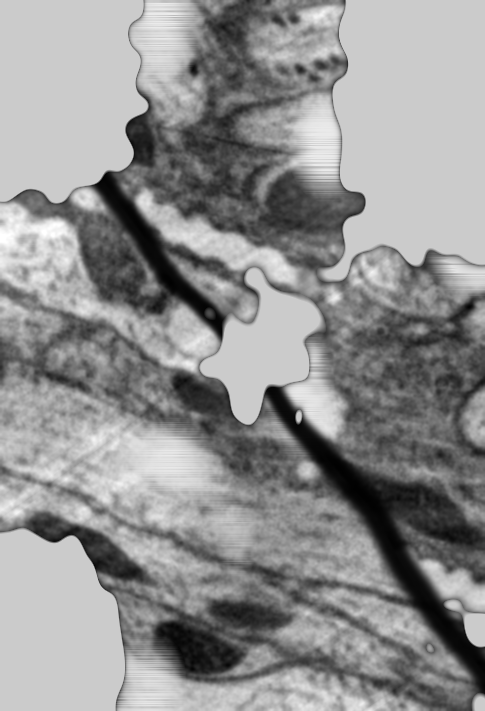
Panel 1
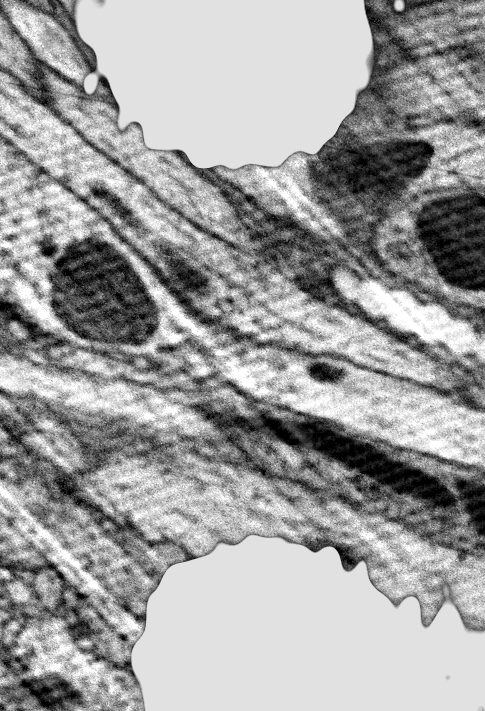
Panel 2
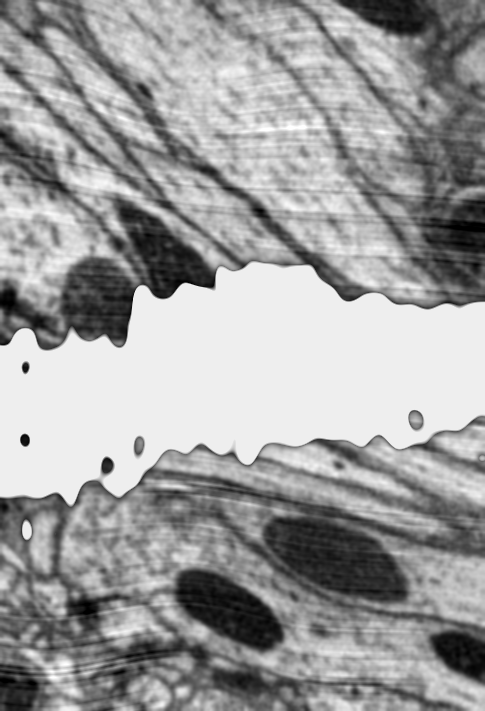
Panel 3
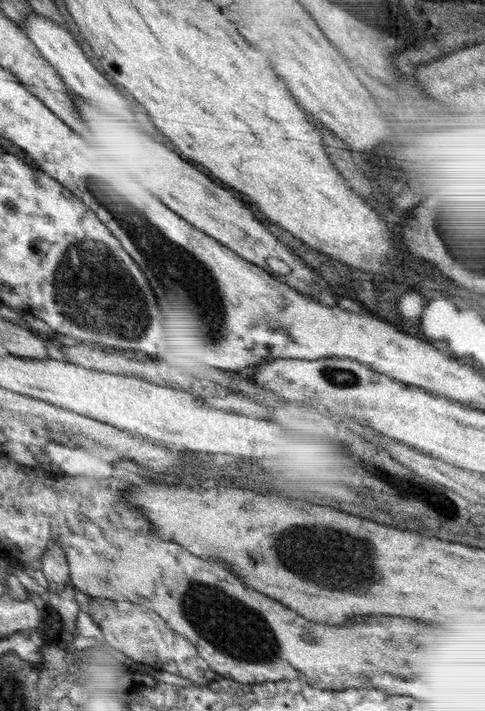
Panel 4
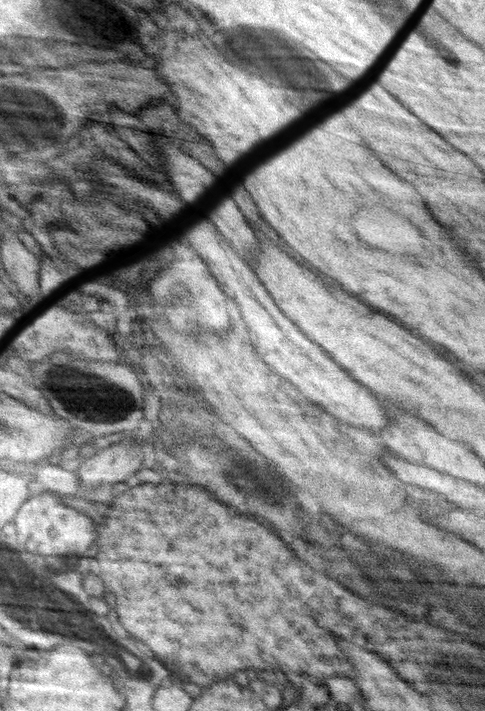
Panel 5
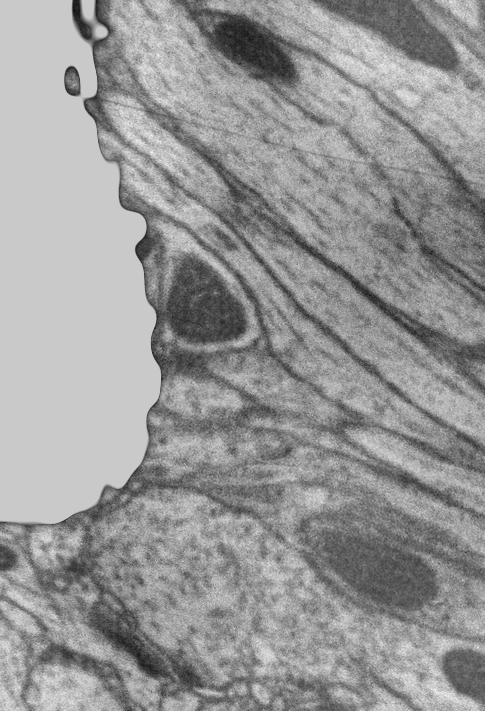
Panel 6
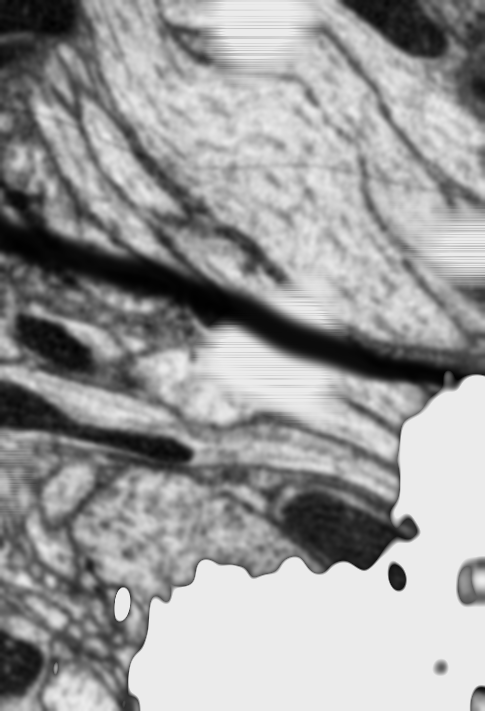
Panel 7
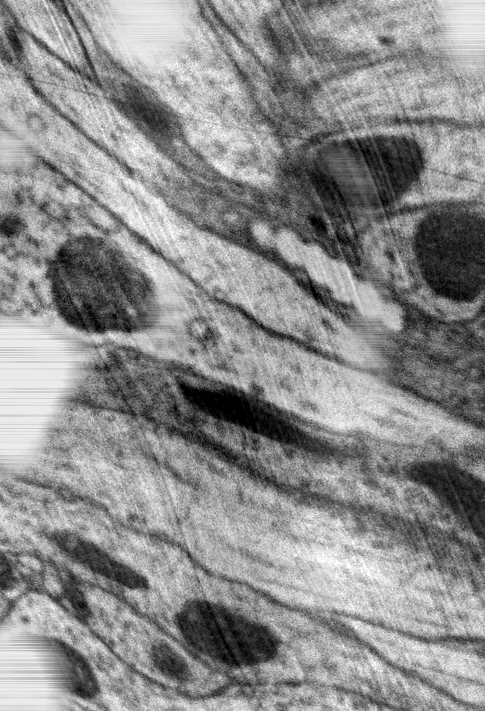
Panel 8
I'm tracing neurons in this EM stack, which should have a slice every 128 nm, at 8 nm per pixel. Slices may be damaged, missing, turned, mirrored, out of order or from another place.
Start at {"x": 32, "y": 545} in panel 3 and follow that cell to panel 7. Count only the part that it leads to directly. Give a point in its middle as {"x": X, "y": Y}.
{"x": 59, "y": 496}

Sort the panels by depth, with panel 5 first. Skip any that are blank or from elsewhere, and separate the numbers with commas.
5, 6, 7, 3, 4, 2, 8, 1

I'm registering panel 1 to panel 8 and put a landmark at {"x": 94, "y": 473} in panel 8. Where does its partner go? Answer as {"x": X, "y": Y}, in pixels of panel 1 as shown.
{"x": 106, "y": 473}

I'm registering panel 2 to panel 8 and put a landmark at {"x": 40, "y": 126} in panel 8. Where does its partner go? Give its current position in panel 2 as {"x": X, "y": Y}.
{"x": 30, "y": 131}

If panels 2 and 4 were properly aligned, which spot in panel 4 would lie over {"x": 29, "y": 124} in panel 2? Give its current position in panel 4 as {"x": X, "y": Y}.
{"x": 26, "y": 120}

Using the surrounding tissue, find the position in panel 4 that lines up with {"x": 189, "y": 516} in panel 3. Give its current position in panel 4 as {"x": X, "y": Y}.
{"x": 197, "y": 530}

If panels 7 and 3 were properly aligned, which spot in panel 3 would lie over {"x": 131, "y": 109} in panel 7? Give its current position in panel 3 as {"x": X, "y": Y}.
{"x": 151, "y": 84}

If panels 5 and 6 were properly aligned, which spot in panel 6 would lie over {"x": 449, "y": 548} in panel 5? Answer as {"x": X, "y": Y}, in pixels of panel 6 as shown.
{"x": 453, "y": 547}

